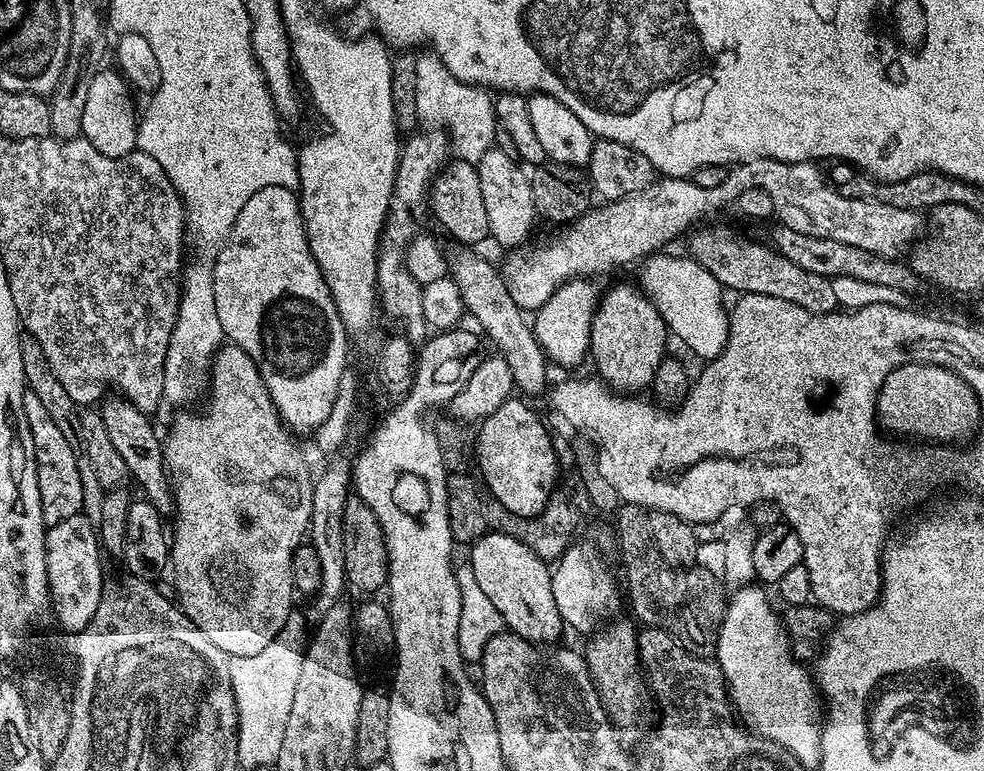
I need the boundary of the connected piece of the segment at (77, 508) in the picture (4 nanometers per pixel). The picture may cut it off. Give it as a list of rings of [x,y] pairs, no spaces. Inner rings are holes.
[[[25,391],[22,406],[26,414],[26,422],[30,426],[30,438],[34,438],[34,458],[36,459],[36,473],[38,474],[38,494],[42,502],[42,518],[45,525],[52,528],[65,521],[66,518],[72,518],[74,515],[85,511],[82,474],[76,465],[78,453],[70,450],[70,442],[66,442],[62,430],[58,430],[58,426],[54,426],[54,418],[50,418],[50,414],[46,414],[38,394]],[[60,464],[62,464],[62,474],[58,474]],[[50,472],[52,472],[54,486],[56,486],[56,480],[58,480],[58,482],[64,482],[64,488],[44,488],[44,474],[50,474]]]

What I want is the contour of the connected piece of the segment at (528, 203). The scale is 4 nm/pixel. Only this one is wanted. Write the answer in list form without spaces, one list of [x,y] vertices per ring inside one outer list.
[[[495,146],[484,154],[476,165],[478,182],[482,182],[482,199],[486,206],[486,222],[489,237],[497,240],[507,250],[516,250],[532,232],[532,223],[538,217],[534,210],[534,194],[529,173],[521,167],[518,160],[502,154]]]

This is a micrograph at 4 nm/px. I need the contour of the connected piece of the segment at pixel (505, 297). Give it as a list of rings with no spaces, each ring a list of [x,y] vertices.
[[[466,250],[460,258],[460,265],[453,267],[450,272],[451,280],[457,284],[461,292],[467,315],[473,316],[478,323],[484,327],[486,335],[492,339],[492,344],[497,353],[503,356],[509,364],[510,372],[513,374],[513,382],[517,389],[525,392],[523,395],[540,396],[549,387],[548,368],[549,361],[536,340],[536,334],[529,317],[523,308],[519,308],[510,298],[508,286],[504,283],[504,277],[488,260],[475,256],[475,251]]]

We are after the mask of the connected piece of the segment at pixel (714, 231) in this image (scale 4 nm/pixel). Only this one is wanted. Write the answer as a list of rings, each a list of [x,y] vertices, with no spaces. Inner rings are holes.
[[[706,228],[702,232],[691,233],[691,259],[698,261],[703,268],[710,270],[721,288],[731,290],[736,294],[749,292],[762,294],[770,298],[780,298],[782,302],[790,302],[819,316],[837,311],[838,305],[834,296],[834,286],[831,279],[818,274],[810,274],[794,266],[786,258],[782,258],[767,243],[755,244],[752,240],[743,240],[735,236],[728,228]]]

